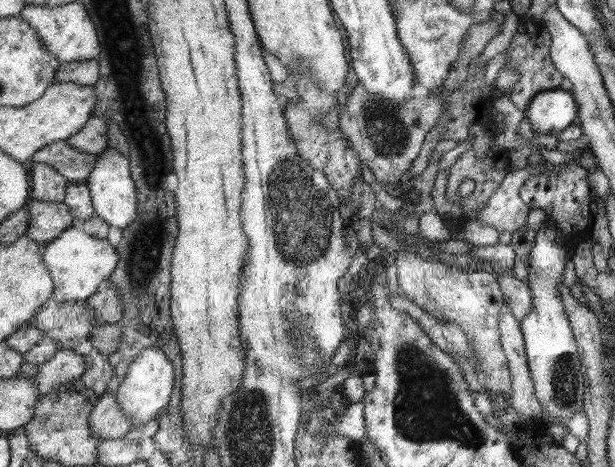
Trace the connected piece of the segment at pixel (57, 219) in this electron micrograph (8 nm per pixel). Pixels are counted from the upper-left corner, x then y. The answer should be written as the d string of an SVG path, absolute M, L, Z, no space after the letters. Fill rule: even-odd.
M31 199L28 208L29 226L25 235L33 242L48 243L63 231L75 226L75 218L64 202Z

